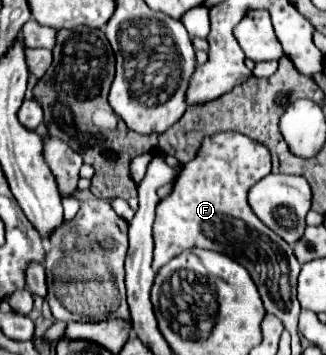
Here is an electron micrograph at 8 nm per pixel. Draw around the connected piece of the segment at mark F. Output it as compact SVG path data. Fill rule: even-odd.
M222 132L206 138L198 156L182 166L172 194L156 206L152 268L158 272L172 256L194 246L228 254L250 272L266 312L278 316L284 328L294 336L298 334L300 314L296 298L300 264L292 248L256 218L246 200L250 186L270 174L270 168L268 148L244 134Z

